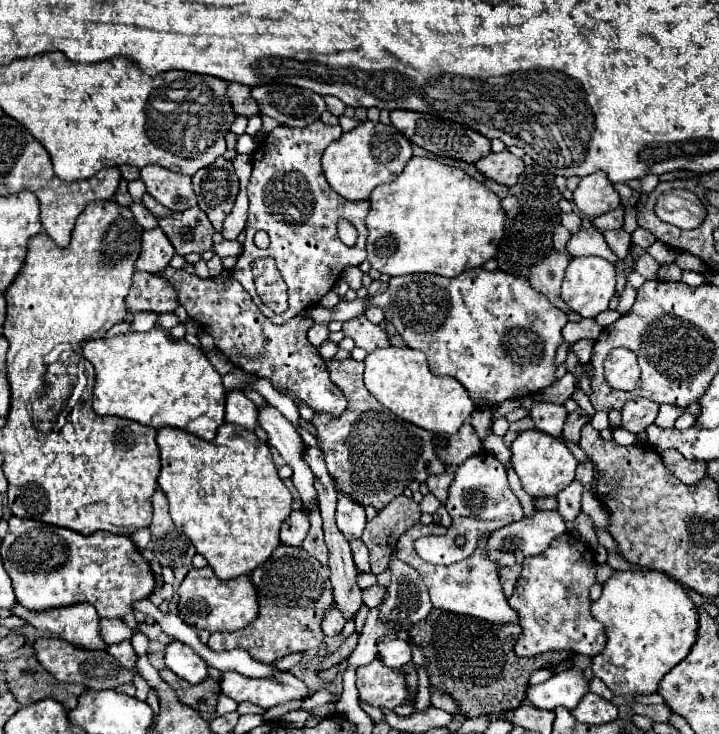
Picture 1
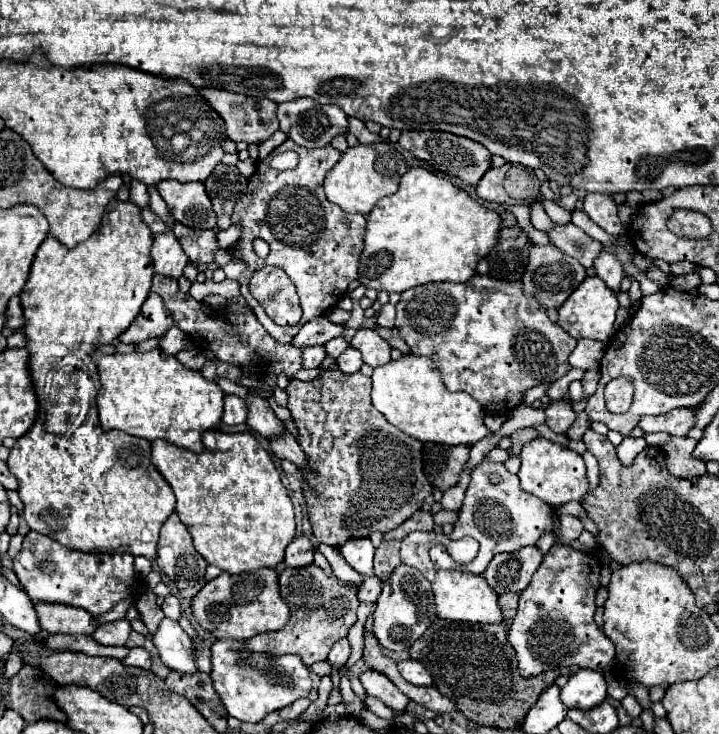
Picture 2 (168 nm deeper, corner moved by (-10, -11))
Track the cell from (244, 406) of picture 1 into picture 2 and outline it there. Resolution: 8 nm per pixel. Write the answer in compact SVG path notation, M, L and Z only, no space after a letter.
M226 395L226 401L224 401L224 415L222 415L222 421L226 425L240 425L246 421L246 413L248 413L248 405L236 397L236 395Z

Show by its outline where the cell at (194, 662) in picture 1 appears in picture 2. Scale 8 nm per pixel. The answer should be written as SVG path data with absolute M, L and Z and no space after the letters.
M162 619L158 631L152 639L160 651L162 663L166 663L172 671L186 673L186 675L198 673L194 645L192 645L188 633L178 625L178 621Z

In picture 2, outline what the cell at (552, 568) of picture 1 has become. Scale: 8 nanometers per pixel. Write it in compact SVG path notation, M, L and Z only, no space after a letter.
M554 543L530 585L520 593L518 613L510 625L508 641L516 649L518 671L532 677L558 667L588 667L604 671L614 661L614 643L594 623L596 591L600 587L600 561L592 553Z

